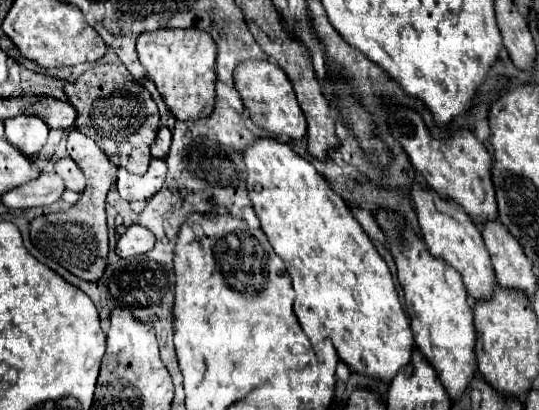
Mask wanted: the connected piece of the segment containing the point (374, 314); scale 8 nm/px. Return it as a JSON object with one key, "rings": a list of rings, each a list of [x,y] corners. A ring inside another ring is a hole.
{"rings":[[[259,139],[245,149],[245,165],[249,171],[249,197],[275,253],[285,261],[295,287],[295,315],[313,345],[331,339],[339,359],[365,377],[391,383],[393,377],[411,363],[415,341],[409,317],[405,315],[391,271],[367,233],[353,217],[347,203],[329,187],[317,169],[297,155],[287,143],[275,139]]]}

